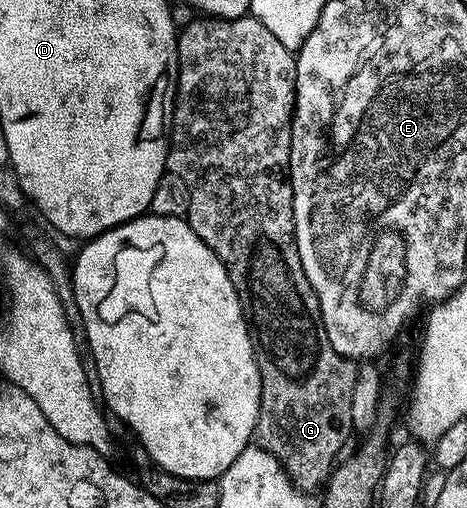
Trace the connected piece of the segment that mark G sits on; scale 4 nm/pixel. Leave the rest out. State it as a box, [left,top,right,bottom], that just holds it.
[167,17,356,492]

